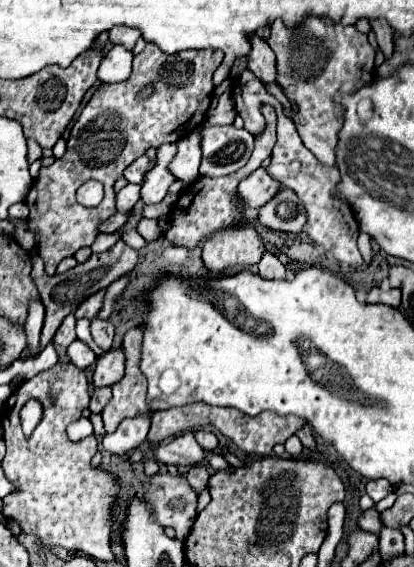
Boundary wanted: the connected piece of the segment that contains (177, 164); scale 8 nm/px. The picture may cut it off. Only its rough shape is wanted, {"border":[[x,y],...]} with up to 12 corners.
{"border":[[201,127],[179,139],[171,161],[175,179],[199,177]]}

